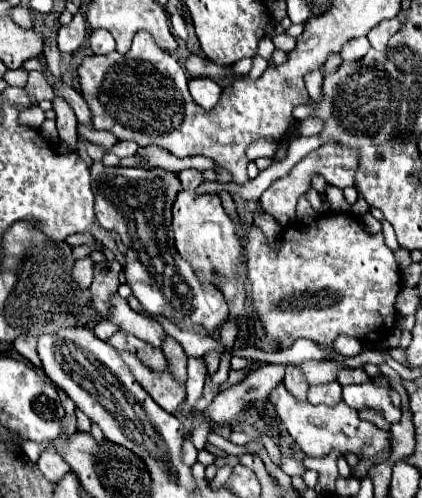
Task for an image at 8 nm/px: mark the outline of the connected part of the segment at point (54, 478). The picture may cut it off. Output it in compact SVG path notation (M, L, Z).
M56 450L42 452L42 456L38 460L38 468L50 482L58 482L70 470L68 464L56 454Z

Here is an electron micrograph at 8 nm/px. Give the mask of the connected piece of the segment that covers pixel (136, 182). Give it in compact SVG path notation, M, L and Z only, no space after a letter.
M102 162L92 164L92 192L94 192L94 212L96 220L106 230L118 230L122 236L124 246L128 248L126 254L126 280L132 288L134 296L140 300L146 312L150 314L164 314L172 322L184 322L186 326L202 324L208 334L212 336L214 330L228 320L228 306L224 296L212 284L202 284L198 276L192 272L192 266L176 252L174 246L174 232L172 232L172 204L176 192L180 192L180 180L174 172L166 172L160 168L142 170L142 168L110 168Z

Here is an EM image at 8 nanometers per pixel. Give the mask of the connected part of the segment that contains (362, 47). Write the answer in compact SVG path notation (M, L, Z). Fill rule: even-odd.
M354 38L348 44L344 44L344 48L340 50L340 56L342 60L350 60L350 62L360 60L368 52L368 48L370 48L370 42L366 38Z

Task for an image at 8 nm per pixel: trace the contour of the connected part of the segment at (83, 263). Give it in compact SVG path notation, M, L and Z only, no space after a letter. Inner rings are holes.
M82 258L72 268L72 282L80 288L88 288L92 284L92 266L94 262L90 258Z

